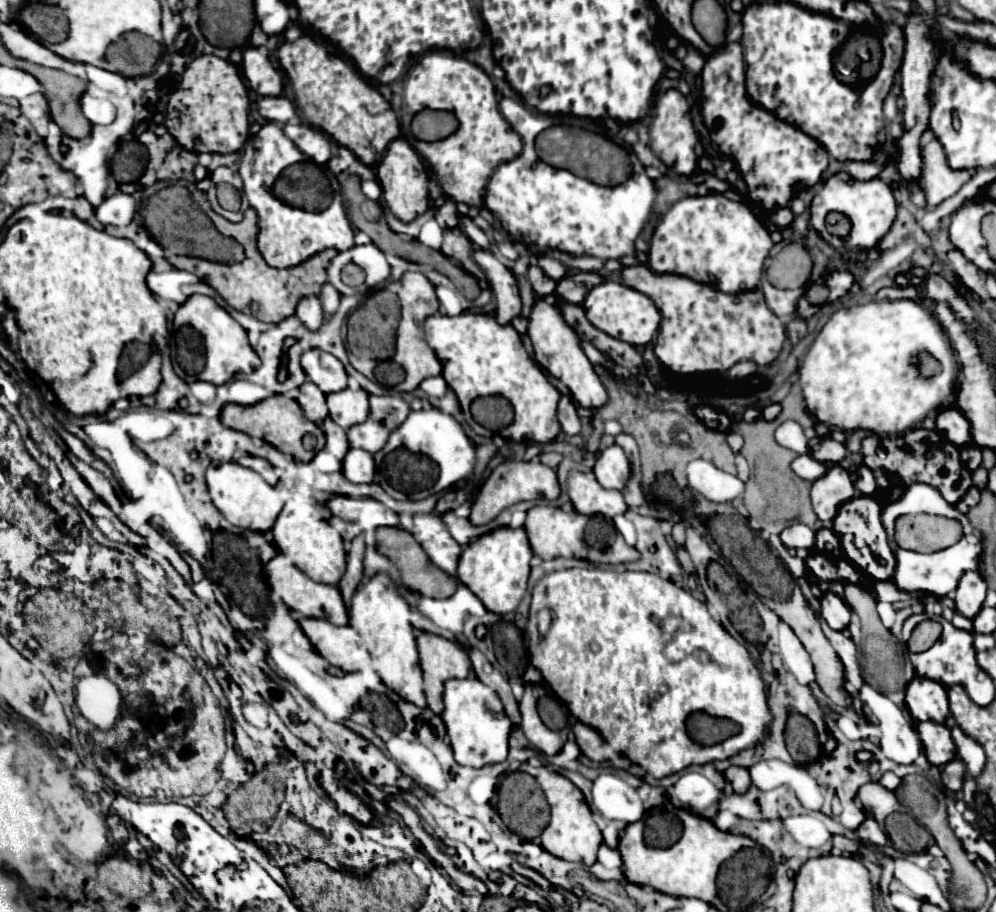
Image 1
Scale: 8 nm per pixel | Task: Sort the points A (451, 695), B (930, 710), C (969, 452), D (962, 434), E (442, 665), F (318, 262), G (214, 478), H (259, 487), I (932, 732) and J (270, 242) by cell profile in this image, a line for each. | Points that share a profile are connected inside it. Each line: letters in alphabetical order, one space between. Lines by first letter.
A
B
C
D
E
F
G H
I
J

